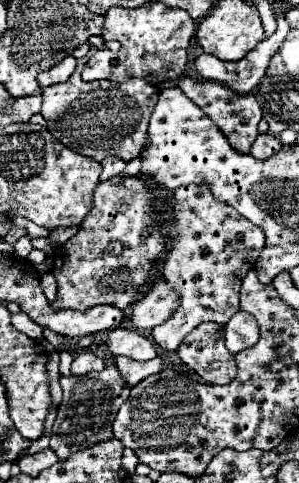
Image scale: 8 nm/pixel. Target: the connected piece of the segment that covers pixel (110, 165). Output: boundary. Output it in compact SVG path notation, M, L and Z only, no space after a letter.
M108 157L106 161L102 161L102 167L104 167L104 171L102 171L102 175L100 175L100 181L108 181L110 177L120 175L120 173L124 171L126 161L122 161L120 157Z

